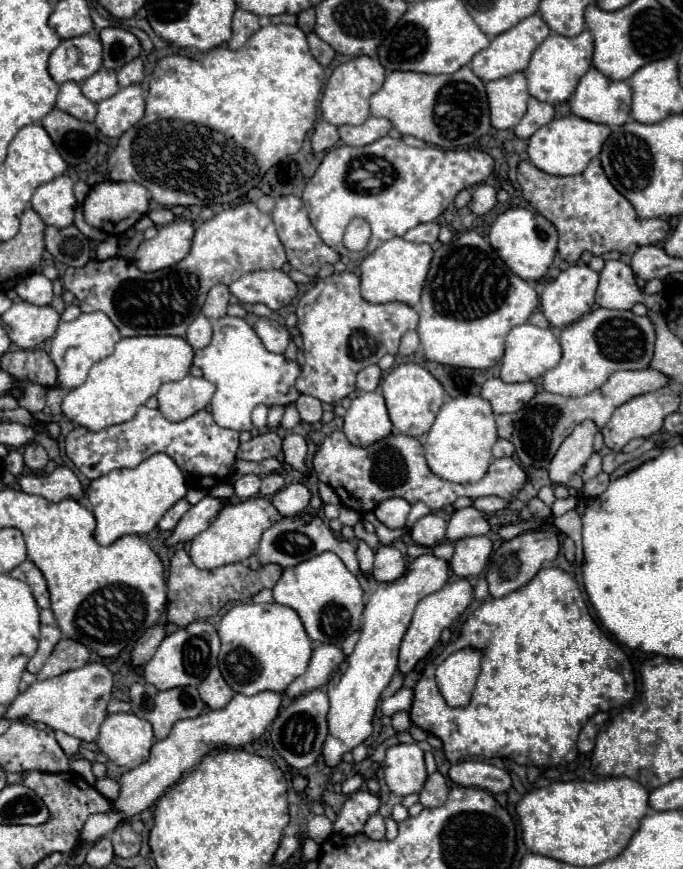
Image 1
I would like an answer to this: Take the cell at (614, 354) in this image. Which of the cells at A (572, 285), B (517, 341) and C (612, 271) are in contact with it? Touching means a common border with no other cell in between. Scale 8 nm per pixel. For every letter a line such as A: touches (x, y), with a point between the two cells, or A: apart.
A: touches (578, 318)
B: touches (561, 355)
C: touches (612, 308)

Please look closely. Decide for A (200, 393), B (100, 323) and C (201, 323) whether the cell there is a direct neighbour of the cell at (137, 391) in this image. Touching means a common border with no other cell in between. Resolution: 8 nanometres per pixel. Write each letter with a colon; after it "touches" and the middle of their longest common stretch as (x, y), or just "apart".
A: touches (171, 381)
B: touches (94, 364)
C: touches (189, 343)

